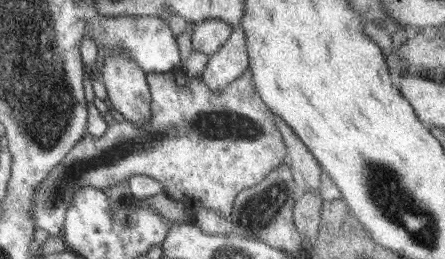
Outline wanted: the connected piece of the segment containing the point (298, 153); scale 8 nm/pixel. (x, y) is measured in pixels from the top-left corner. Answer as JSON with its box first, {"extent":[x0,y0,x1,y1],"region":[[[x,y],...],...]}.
{"extent":[275,115,322,192],"region":[[[278,115],[275,117],[276,126],[286,143],[287,160],[289,166],[295,174],[295,183],[301,192],[319,191],[322,178],[322,167],[307,149],[307,146],[295,135],[295,132]]]}

